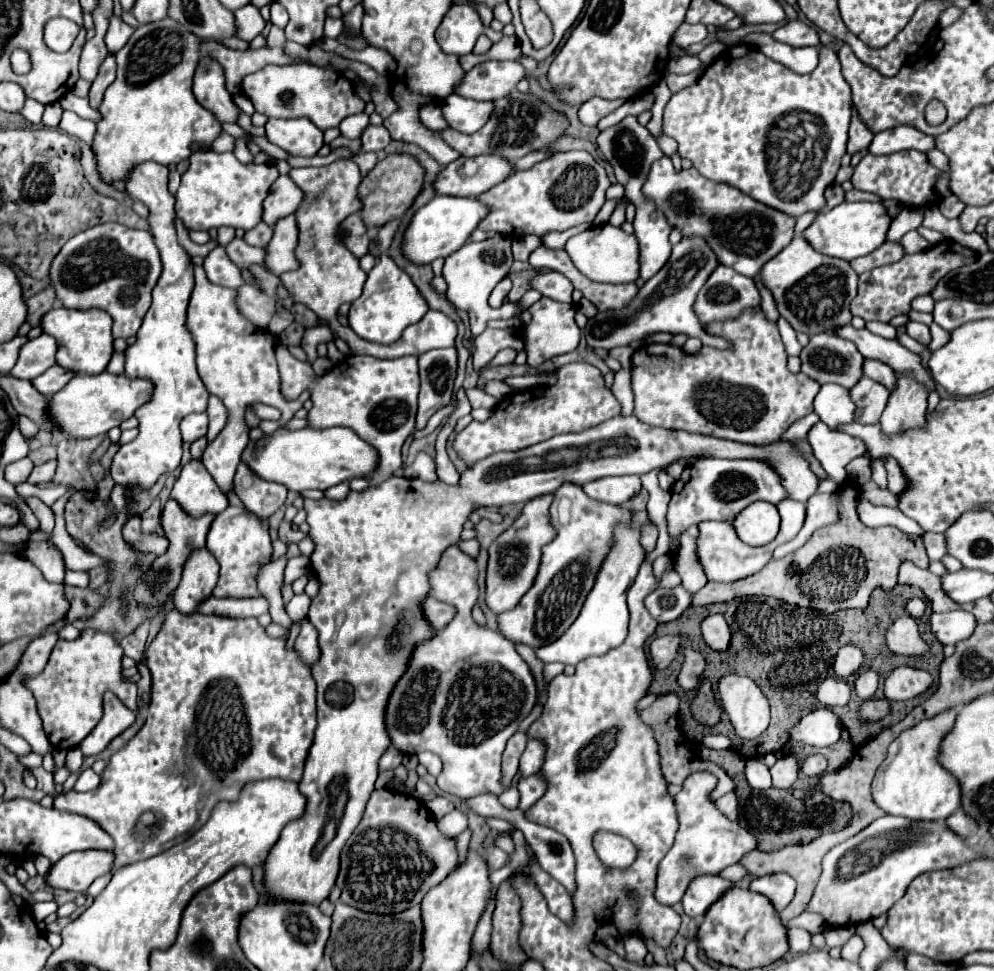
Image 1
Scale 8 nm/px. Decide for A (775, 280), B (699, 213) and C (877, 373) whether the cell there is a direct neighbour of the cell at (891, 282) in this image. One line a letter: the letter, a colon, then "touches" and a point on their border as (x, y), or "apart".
A: touches (854, 296)
B: apart
C: apart

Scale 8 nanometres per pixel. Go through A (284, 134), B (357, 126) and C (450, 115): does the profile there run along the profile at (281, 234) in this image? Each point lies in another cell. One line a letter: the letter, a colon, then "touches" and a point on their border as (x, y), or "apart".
A: apart
B: apart
C: apart

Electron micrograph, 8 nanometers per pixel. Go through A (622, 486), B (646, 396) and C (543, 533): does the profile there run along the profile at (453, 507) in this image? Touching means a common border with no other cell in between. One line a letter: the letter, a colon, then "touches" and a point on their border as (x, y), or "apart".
A: touches (611, 476)
B: touches (701, 434)
C: touches (537, 497)

